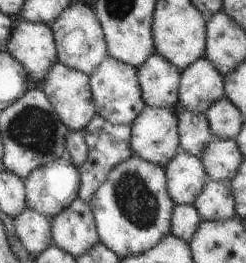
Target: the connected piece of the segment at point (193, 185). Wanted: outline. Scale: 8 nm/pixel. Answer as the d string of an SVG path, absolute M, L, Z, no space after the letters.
M178 147L175 157L166 165L166 186L175 204L194 204L204 185L211 179L199 158Z

